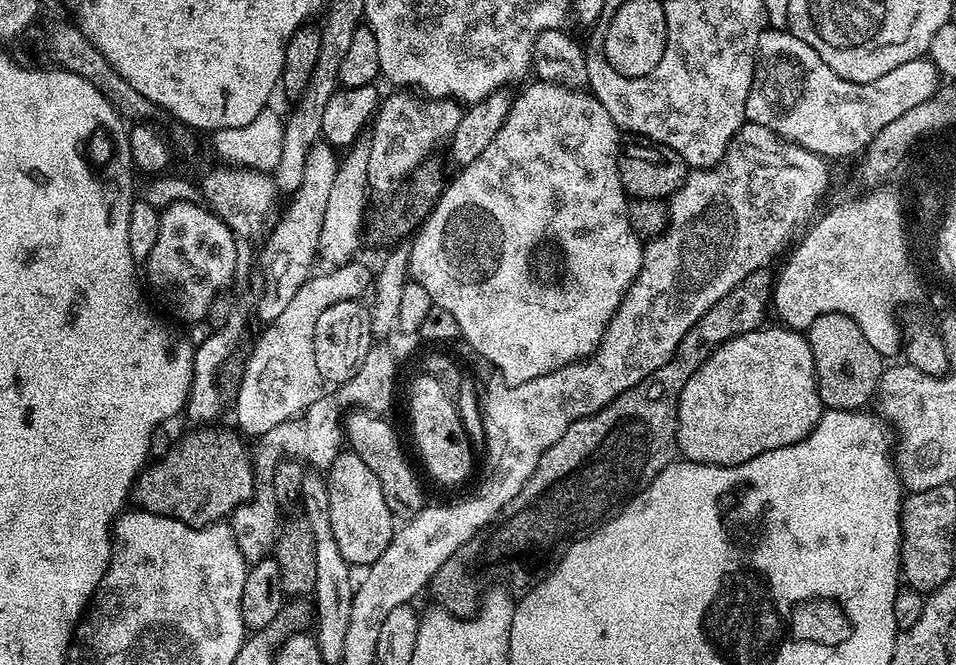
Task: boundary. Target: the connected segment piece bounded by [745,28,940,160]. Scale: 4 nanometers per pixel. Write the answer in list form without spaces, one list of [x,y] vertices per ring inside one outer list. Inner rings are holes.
[[[765,29],[759,36],[754,82],[746,100],[745,119],[766,126],[792,144],[827,160],[855,157],[890,122],[939,91],[940,75],[927,57],[912,59],[874,82],[852,83],[835,74],[818,52],[785,29]]]

